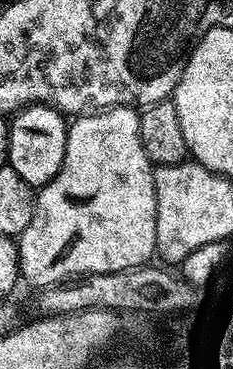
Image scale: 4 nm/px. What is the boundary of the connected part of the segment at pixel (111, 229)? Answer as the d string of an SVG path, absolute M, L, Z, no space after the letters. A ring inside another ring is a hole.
M113 105L111 109L102 109L99 111L89 111L75 118L76 122L68 125L68 138L66 139L66 155L64 156L64 166L58 171L58 175L54 175L54 179L49 181L37 192L36 206L34 207L34 219L30 219L30 227L26 227L26 231L22 231L18 238L19 250L19 276L24 277L32 285L40 285L39 287L51 287L67 282L69 279L75 278L77 275L87 275L89 273L109 273L110 271L122 271L130 267L138 267L139 265L149 264L153 260L156 251L156 192L154 191L154 166L150 158L146 155L146 151L142 151L142 139L138 135L138 127L140 126L140 115L135 108L127 105Z

